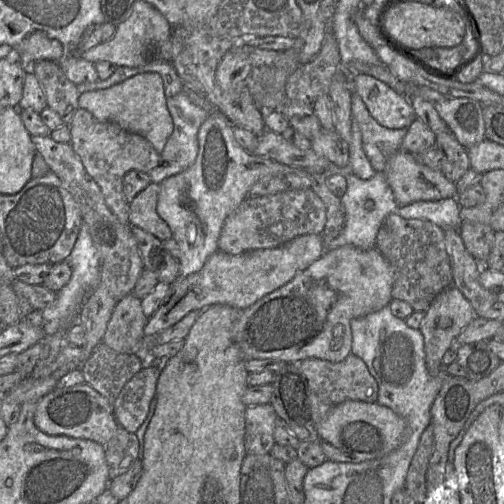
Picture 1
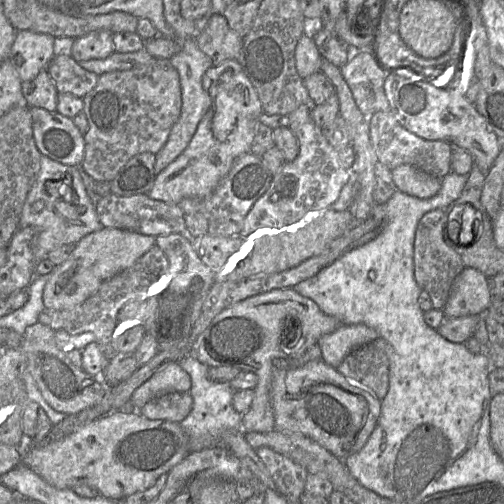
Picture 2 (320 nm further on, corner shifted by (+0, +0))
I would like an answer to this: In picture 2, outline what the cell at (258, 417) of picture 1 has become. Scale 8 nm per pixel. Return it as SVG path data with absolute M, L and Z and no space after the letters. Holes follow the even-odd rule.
M259 447L256 453L266 466L276 490L287 499L299 499L305 492L307 470L269 447Z

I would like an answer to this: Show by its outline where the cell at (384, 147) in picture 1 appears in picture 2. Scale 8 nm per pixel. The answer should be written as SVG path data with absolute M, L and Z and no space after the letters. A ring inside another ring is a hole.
M355 52L353 53L351 59L348 61L348 63L342 67L341 69L342 75L344 77L344 80L348 84L354 100L361 111L361 113L364 115L366 119L371 118L372 115L374 115L377 112L389 112L391 111L391 107L389 104L389 101L386 97L385 90L384 90L384 83L387 77L386 71L376 62L376 60L370 55L369 52Z

